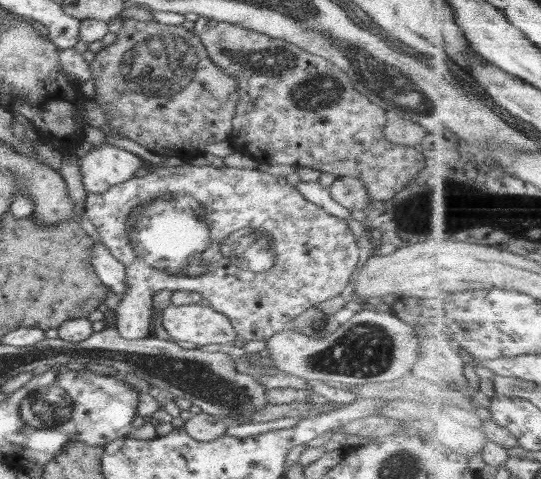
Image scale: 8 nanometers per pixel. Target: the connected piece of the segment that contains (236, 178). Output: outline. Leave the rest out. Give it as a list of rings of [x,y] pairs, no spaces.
[[[186,161],[183,166],[157,167],[155,171],[149,172],[146,176],[135,177],[123,183],[111,186],[103,193],[88,193],[85,203],[81,206],[84,209],[84,219],[89,219],[101,236],[103,245],[109,248],[109,252],[123,264],[125,269],[125,294],[115,309],[115,319],[119,336],[124,339],[144,339],[152,334],[153,328],[153,295],[161,290],[187,290],[197,292],[203,298],[209,300],[209,305],[219,313],[225,314],[230,319],[236,336],[241,336],[245,340],[265,341],[275,333],[283,331],[298,315],[306,309],[327,301],[332,297],[337,297],[349,285],[353,275],[357,273],[359,263],[360,245],[356,241],[355,235],[349,230],[347,222],[339,217],[335,217],[321,209],[318,205],[303,199],[303,195],[297,191],[296,187],[287,183],[286,177],[271,175],[258,169],[237,169],[237,167],[213,167],[209,165],[194,166]]]

